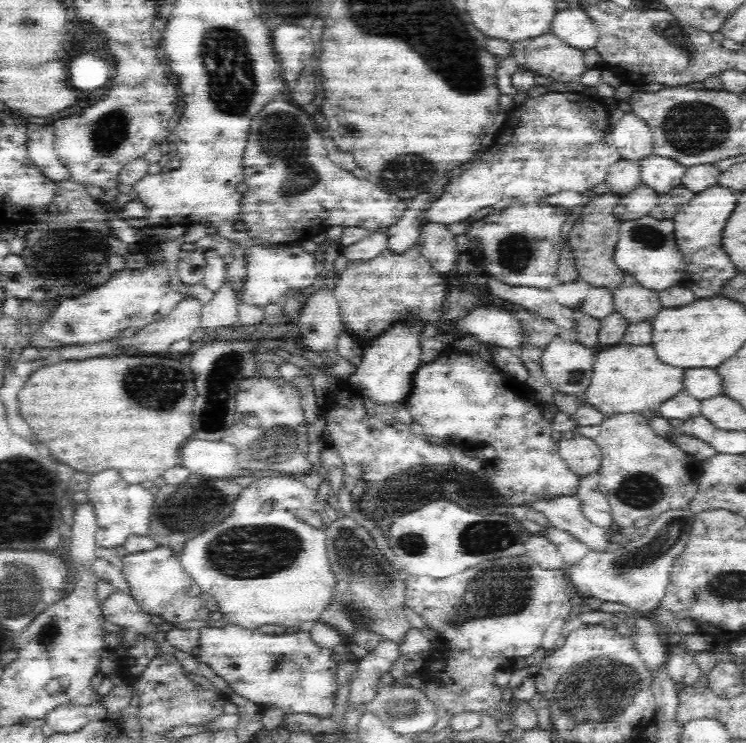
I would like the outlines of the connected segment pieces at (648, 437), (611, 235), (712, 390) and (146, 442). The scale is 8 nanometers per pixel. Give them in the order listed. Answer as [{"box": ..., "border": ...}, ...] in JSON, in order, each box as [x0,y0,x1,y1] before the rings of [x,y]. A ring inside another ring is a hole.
[{"box":[595,413,702,528],"border":[[[628,413],[603,420],[595,443],[602,454],[600,490],[607,496],[616,528],[633,526],[638,518],[655,519],[669,510],[688,511],[699,491],[702,463],[657,436],[642,414]]]},{"box":[567,194,625,292],"border":[[[603,194],[598,195],[598,198],[596,196],[593,198],[594,200],[588,202],[588,206],[582,208],[582,214],[578,222],[572,225],[567,241],[574,253],[578,279],[586,281],[593,287],[606,288],[614,292],[625,275],[614,262],[614,246],[618,242],[618,230],[621,225],[613,213],[618,197],[614,194]]]},{"box":[682,368,723,402],"border":[[[710,368],[685,369],[682,374],[683,390],[700,402],[723,395],[720,376]]]},{"box":[20,356,194,485],"border":[[[160,356],[90,358],[42,366],[30,374],[20,392],[20,416],[32,428],[36,440],[46,444],[50,454],[68,464],[72,470],[98,474],[112,468],[118,470],[128,484],[140,485],[181,465],[181,447],[193,437],[194,382],[190,372],[186,361]]]}]

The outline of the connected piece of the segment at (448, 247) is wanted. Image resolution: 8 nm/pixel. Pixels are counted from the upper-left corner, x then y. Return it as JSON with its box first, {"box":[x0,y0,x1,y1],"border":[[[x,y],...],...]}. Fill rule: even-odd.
{"box":[417,223,459,277],"border":[[[424,223],[417,242],[418,251],[433,265],[436,272],[448,277],[454,273],[459,253],[456,251],[456,235],[448,230],[448,224]]]}

